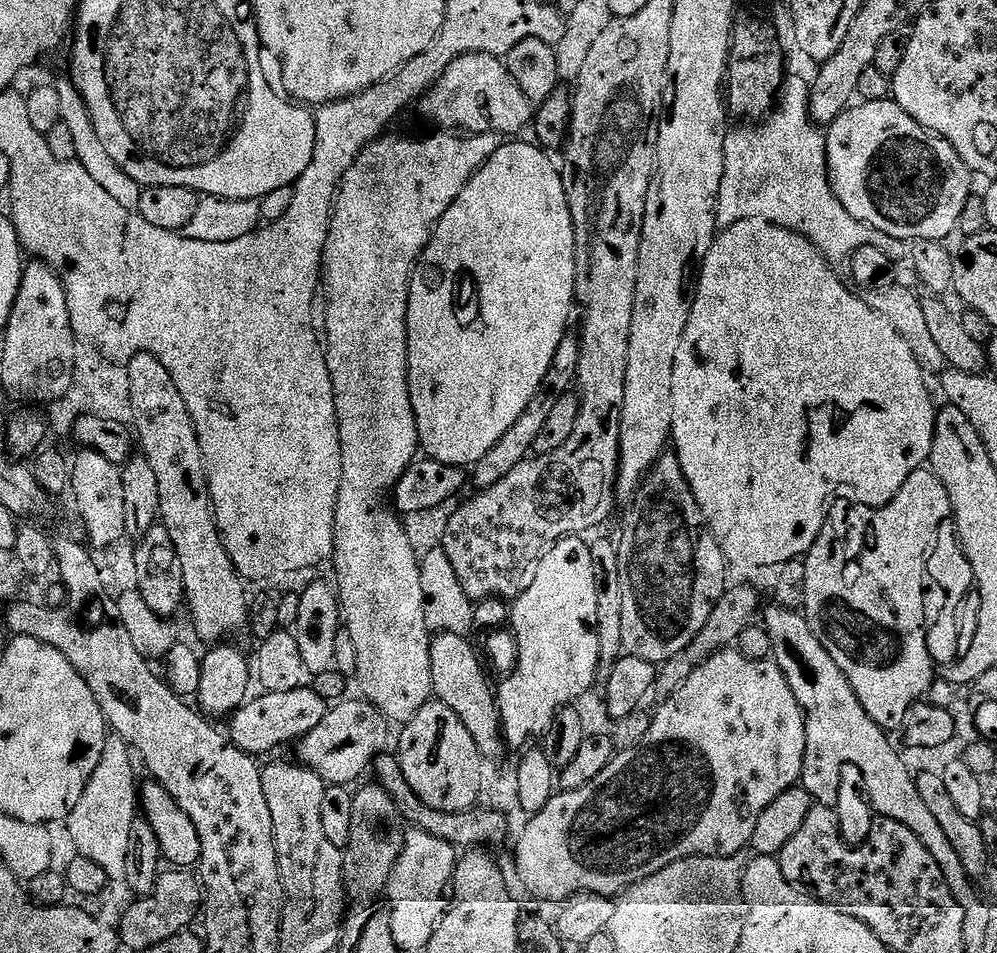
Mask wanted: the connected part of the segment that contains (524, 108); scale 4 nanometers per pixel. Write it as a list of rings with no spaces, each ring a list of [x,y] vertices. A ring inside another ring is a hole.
[[[481,52],[450,62],[442,76],[420,97],[419,108],[430,123],[440,127],[437,129],[459,130],[464,134],[499,134],[512,138],[534,120],[534,104],[519,89],[505,61]]]

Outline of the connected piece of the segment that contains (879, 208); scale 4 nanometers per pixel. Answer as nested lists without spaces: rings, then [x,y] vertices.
[[[865,100],[853,103],[826,128],[826,158],[828,181],[842,206],[849,214],[874,230],[886,234],[893,241],[938,240],[947,241],[956,223],[964,216],[964,207],[972,196],[974,173],[962,158],[940,136],[927,132],[914,122],[895,100]]]

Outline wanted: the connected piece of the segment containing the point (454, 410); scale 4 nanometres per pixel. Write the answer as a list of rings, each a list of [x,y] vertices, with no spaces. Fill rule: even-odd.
[[[516,142],[501,143],[499,150],[493,156],[489,156],[486,163],[473,174],[470,182],[462,190],[462,194],[458,194],[458,198],[450,206],[450,210],[446,210],[446,214],[442,214],[442,218],[436,223],[435,232],[432,233],[432,241],[425,246],[424,253],[420,256],[420,262],[416,265],[416,271],[412,273],[412,284],[408,288],[408,389],[410,390],[410,402],[414,410],[414,418],[418,426],[420,448],[427,459],[437,460],[455,468],[467,469],[469,466],[475,466],[482,458],[486,458],[486,454],[490,454],[490,450],[496,445],[498,438],[502,438],[502,434],[506,434],[506,430],[510,430],[510,426],[514,426],[514,422],[518,422],[518,418],[522,418],[522,410],[526,410],[526,406],[530,406],[534,394],[538,394],[538,390],[550,370],[550,362],[554,362],[554,354],[558,350],[562,338],[569,331],[568,319],[571,318],[572,308],[574,309],[574,305],[576,304],[576,243],[574,242],[574,222],[572,221],[570,206],[566,198],[564,177],[561,169],[558,167],[557,161],[555,164],[548,157],[551,155],[535,143],[532,143],[533,145],[512,143]]]

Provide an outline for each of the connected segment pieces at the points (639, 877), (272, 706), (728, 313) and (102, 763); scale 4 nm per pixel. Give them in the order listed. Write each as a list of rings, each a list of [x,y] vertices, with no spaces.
[[[729,646],[714,653],[682,682],[682,686],[669,700],[659,705],[660,709],[652,716],[650,730],[646,730],[646,738],[625,752],[616,752],[612,760],[586,786],[577,792],[561,791],[553,795],[551,802],[541,812],[535,813],[532,820],[520,832],[520,841],[516,844],[516,872],[524,883],[524,888],[536,900],[553,900],[559,902],[575,896],[578,892],[597,892],[609,898],[629,889],[633,884],[658,874],[666,866],[687,856],[739,856],[751,845],[754,826],[758,826],[758,818],[762,818],[762,810],[778,798],[786,790],[797,787],[804,775],[804,755],[806,754],[806,726],[804,711],[798,706],[798,698],[794,698],[794,690],[790,690],[790,682],[782,674],[782,670],[771,659],[751,660],[746,658],[735,647]]]
[[[311,686],[299,688],[298,690],[264,692],[261,693],[258,698],[253,697],[249,699],[239,711],[233,713],[230,720],[232,724],[230,730],[228,729],[228,734],[232,743],[236,745],[237,748],[240,748],[248,755],[259,756],[258,754],[270,752],[288,742],[290,742],[290,744],[298,742],[301,737],[318,726],[321,716],[325,715],[327,709],[327,701],[324,701]]]
[[[758,218],[743,220],[742,222],[731,224],[730,227],[723,229],[723,231],[717,235],[716,239],[713,240],[712,245],[703,253],[702,263],[698,268],[698,279],[694,284],[692,313],[686,322],[686,330],[682,334],[682,342],[678,342],[678,354],[674,358],[674,386],[672,387],[674,418],[672,419],[672,439],[670,444],[674,449],[674,454],[678,458],[678,462],[682,466],[682,474],[686,474],[686,482],[690,482],[690,490],[694,494],[694,498],[698,502],[702,514],[706,518],[708,528],[714,534],[714,538],[722,550],[725,561],[727,561],[731,567],[733,564],[736,568],[769,568],[769,570],[775,570],[779,568],[781,564],[807,556],[808,551],[814,546],[814,542],[822,530],[826,509],[833,499],[831,496],[834,495],[839,488],[848,487],[849,490],[856,495],[853,497],[861,504],[865,504],[871,508],[881,508],[889,504],[890,501],[896,497],[898,490],[902,490],[902,482],[906,482],[906,478],[910,478],[910,474],[914,474],[914,470],[925,467],[925,465],[929,463],[932,455],[938,404],[932,401],[932,396],[928,393],[928,384],[924,381],[927,380],[925,372],[920,369],[920,364],[914,358],[914,354],[910,350],[910,346],[902,338],[902,334],[898,334],[898,330],[894,330],[894,326],[890,326],[890,322],[886,322],[886,318],[882,318],[882,314],[875,312],[864,300],[863,295],[857,294],[847,283],[844,285],[843,282],[840,281],[839,274],[832,268],[835,267],[833,267],[830,261],[802,234],[798,234],[789,228],[778,226],[774,222],[766,222]]]
[[[115,734],[109,735],[102,750],[102,758],[98,758],[98,766],[94,766],[94,774],[90,774],[90,782],[86,782],[82,798],[78,798],[78,806],[74,806],[74,810],[66,818],[68,836],[76,847],[75,851],[105,865],[112,874],[120,872],[122,868],[120,860],[112,860],[112,852],[126,853],[130,842],[134,819],[131,792],[136,788],[136,768],[132,765],[132,760],[134,761],[133,749],[129,748],[125,740]]]

